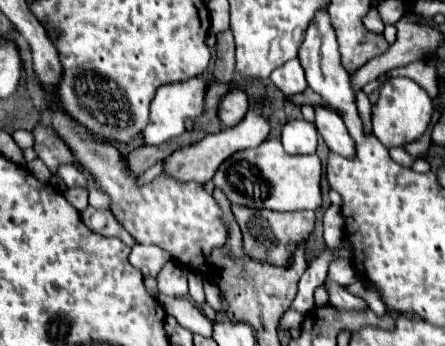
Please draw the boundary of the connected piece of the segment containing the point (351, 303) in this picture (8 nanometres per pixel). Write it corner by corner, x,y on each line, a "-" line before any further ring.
326,280
328,282
328,296
330,296
330,304
334,308
342,308
342,310
366,310
366,302
352,296
342,284
336,284
332,280

